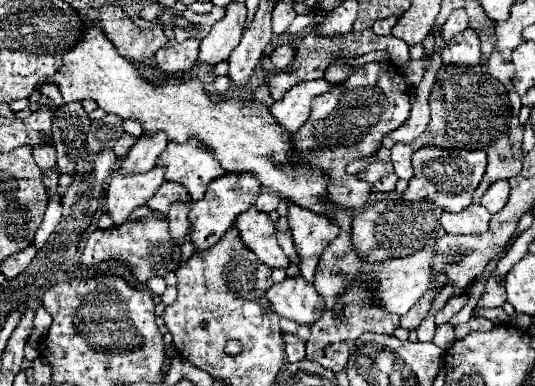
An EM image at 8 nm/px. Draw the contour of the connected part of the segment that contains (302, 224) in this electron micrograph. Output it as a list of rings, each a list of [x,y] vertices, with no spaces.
[[[289,204],[289,226],[293,232],[293,242],[301,258],[301,276],[313,284],[319,258],[327,244],[339,236],[339,226],[333,224],[329,216],[311,212],[297,204]]]

